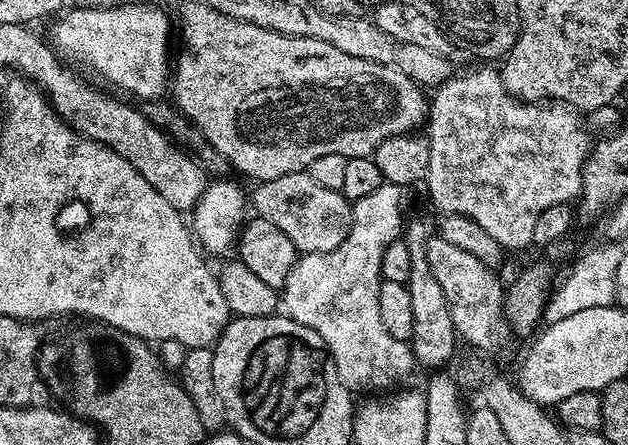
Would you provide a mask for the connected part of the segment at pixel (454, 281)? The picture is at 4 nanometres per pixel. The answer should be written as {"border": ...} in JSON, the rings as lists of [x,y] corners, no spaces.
{"border":[[[440,235],[430,236],[426,240],[425,258],[439,287],[447,296],[458,336],[483,351],[503,348],[509,337],[512,338],[513,332],[505,317],[505,287],[503,283],[501,285],[497,277],[499,275],[477,257],[445,241]]]}

